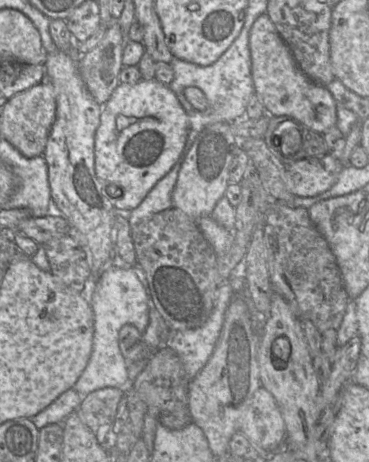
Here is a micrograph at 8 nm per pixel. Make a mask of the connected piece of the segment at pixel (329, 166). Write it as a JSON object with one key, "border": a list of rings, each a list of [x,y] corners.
{"border":[[[329,153],[287,165],[286,186],[296,197],[314,197],[330,189],[344,165]]]}

